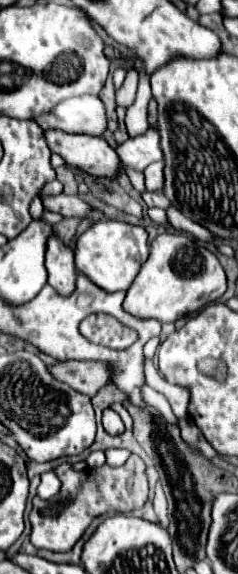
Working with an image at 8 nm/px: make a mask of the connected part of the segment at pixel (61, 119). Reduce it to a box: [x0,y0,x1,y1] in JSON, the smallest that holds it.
[36,95,108,135]

